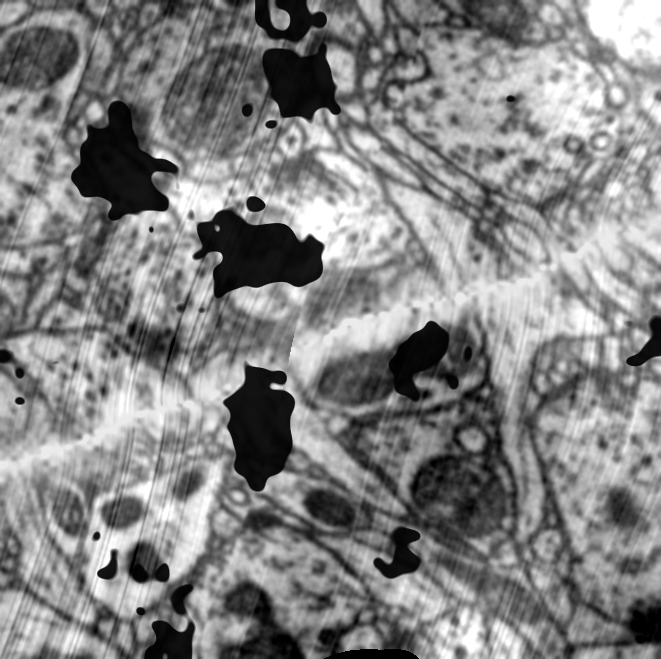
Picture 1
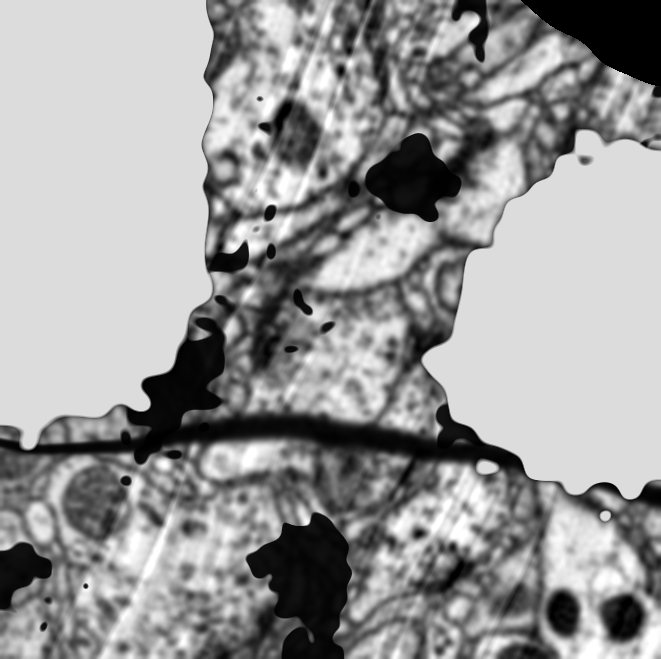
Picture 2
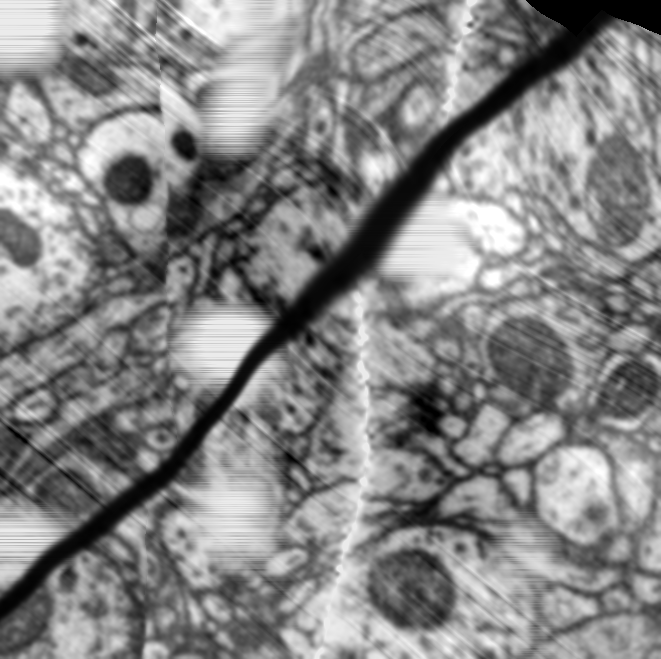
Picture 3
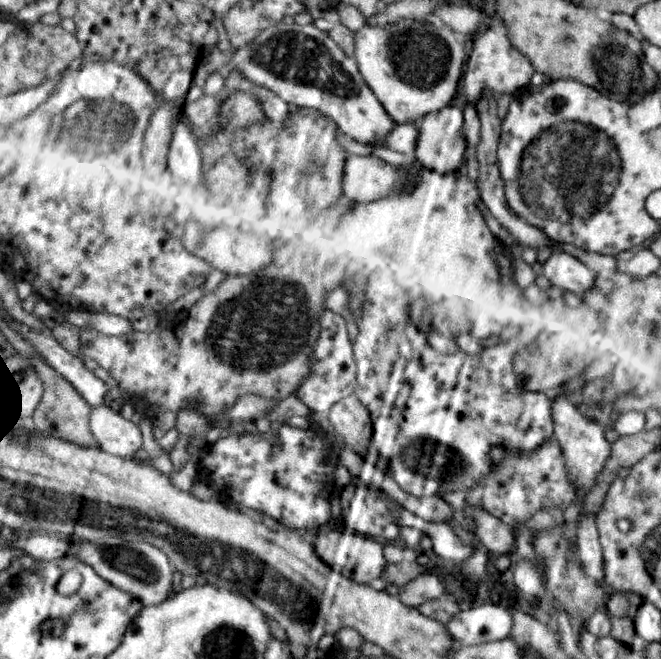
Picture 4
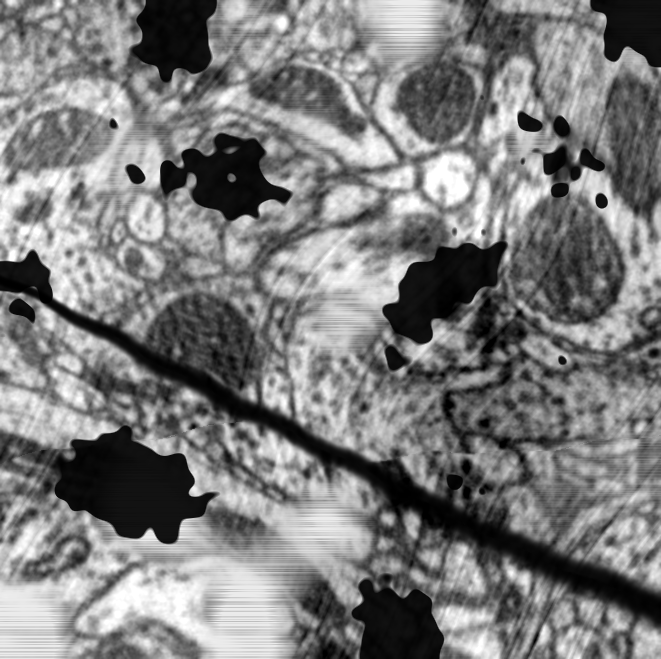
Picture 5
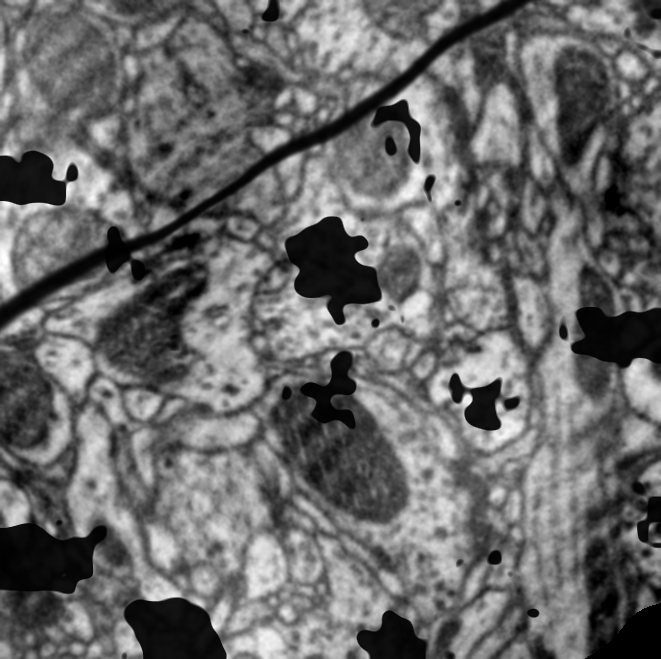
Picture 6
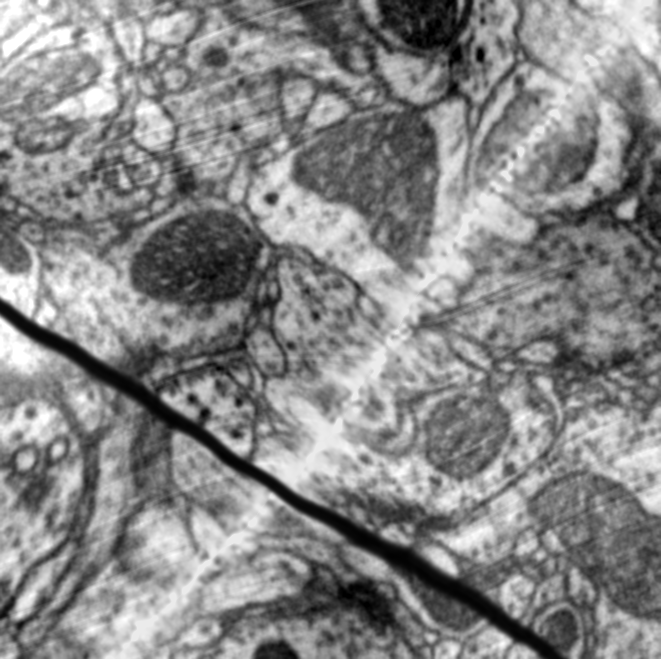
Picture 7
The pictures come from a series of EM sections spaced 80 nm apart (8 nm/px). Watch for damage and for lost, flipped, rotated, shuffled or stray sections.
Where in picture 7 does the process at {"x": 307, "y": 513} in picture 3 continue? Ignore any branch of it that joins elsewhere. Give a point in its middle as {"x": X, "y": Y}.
{"x": 377, "y": 198}

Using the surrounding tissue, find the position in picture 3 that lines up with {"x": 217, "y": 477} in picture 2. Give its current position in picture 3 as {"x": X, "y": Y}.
{"x": 501, "y": 212}

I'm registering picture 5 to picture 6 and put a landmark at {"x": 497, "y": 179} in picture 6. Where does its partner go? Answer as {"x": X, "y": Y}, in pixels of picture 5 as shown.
{"x": 434, "y": 561}

